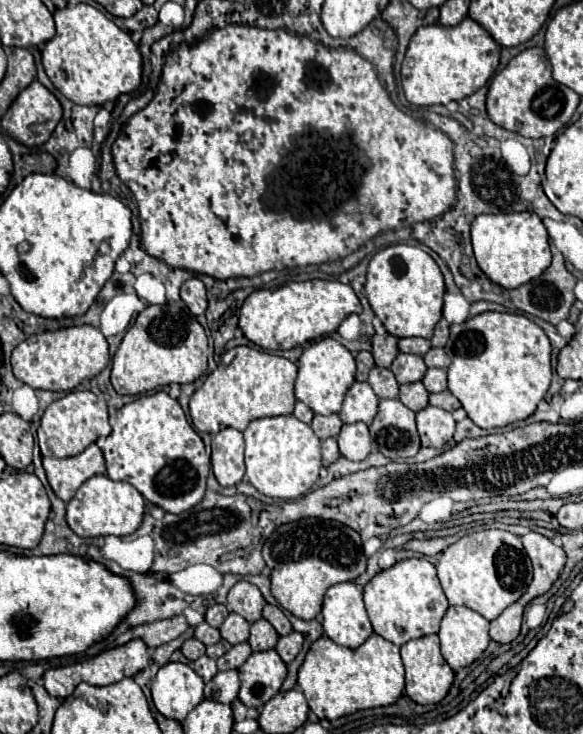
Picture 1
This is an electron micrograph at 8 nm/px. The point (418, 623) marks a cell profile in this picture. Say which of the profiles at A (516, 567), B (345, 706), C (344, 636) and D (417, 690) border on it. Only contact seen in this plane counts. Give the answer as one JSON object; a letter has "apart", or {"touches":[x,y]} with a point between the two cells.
{"A":{"touches":[441,585]},"B":{"touches":[387,639]},"C":{"touches":[366,610]},"D":{"touches":[417,637]}}

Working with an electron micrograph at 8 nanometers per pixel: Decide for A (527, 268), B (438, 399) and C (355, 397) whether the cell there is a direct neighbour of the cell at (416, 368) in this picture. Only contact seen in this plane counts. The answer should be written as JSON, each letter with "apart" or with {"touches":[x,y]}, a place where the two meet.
{"A":"apart","B":"apart","C":"apart"}

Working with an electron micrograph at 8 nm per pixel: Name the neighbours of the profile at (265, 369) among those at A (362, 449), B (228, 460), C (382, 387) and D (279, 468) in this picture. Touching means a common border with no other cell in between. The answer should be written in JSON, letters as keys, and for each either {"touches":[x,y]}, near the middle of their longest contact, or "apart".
{"A":"apart","B":{"touches":[229,427]},"C":"apart","D":{"touches":[266,416]}}

